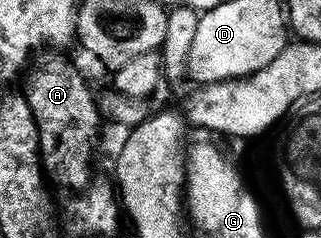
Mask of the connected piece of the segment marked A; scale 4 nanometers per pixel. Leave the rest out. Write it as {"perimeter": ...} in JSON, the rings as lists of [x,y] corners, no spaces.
{"perimeter":[[[45,51],[40,54],[41,58],[36,58],[37,66],[35,61],[28,70],[29,82],[23,86],[23,92],[39,127],[41,163],[45,166],[46,174],[52,180],[54,177],[65,189],[88,190],[103,118],[98,98],[95,93],[93,97],[84,75],[61,53],[64,52]]]}

